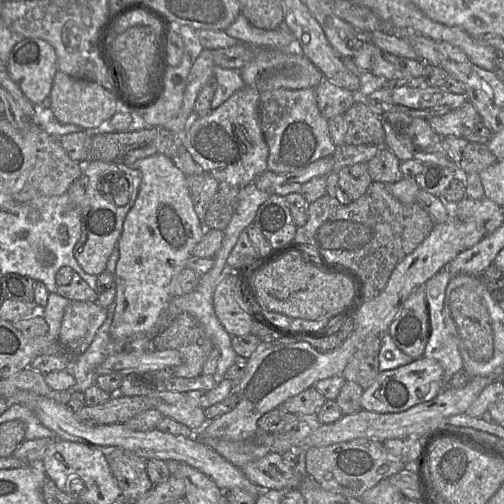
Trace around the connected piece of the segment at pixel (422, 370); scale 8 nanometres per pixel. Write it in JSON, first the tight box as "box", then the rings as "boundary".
{"box":[361,355,444,413],"boundary":[[[424,355],[410,364],[392,370],[379,372],[374,382],[364,389],[361,396],[361,408],[377,413],[403,412],[417,404],[436,397],[444,388],[444,370],[441,364]]]}

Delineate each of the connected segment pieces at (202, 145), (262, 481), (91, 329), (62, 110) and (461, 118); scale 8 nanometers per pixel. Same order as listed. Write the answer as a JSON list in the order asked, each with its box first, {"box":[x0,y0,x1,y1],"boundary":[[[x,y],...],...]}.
[{"box":[179,85,269,188],"boundary":[[[244,85],[218,108],[205,116],[194,116],[179,135],[180,144],[193,160],[219,182],[242,188],[267,171],[269,148],[260,126],[259,96],[258,90]]]},{"box":[241,452,303,490],"boundary":[[[275,452],[247,462],[241,470],[251,482],[269,490],[298,488],[303,479],[295,469],[284,462],[282,455]]]},{"box":[57,301,107,356],"boundary":[[[71,301],[57,340],[72,355],[79,356],[89,347],[107,316],[107,309],[96,302]]]},{"box":[50,71,119,130],"boundary":[[[57,71],[50,92],[51,110],[56,119],[63,124],[74,124],[81,130],[97,128],[105,120],[109,120],[119,109],[113,93],[100,84],[71,77]]]},{"box":[427,101,482,137],"boundary":[[[470,101],[445,114],[434,116],[427,121],[439,137],[463,137],[482,120]]]}]

